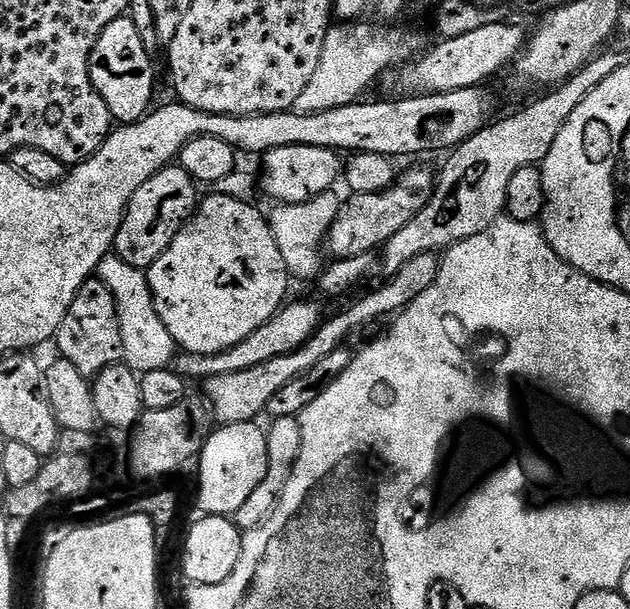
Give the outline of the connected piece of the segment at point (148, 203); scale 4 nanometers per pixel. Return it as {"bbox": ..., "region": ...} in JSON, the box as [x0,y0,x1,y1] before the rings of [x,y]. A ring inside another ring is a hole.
{"bbox":[114,165,198,269],"region":[[[169,165],[154,173],[154,177],[150,177],[150,181],[146,181],[146,185],[142,185],[142,189],[134,193],[126,209],[124,220],[118,229],[114,254],[122,257],[126,265],[141,269],[151,267],[154,261],[158,261],[158,257],[162,257],[162,253],[166,253],[185,223],[195,215],[198,206],[196,190],[196,180],[179,165]]]}

